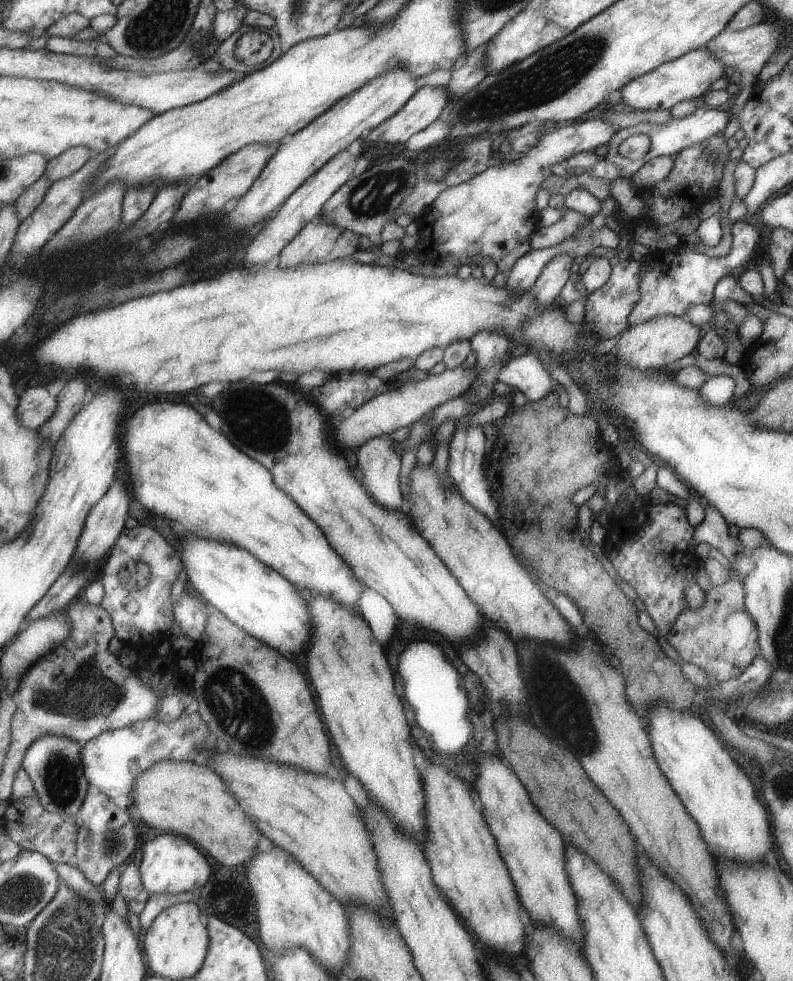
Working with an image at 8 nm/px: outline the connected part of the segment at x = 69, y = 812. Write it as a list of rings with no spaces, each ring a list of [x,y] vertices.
[[[55,735],[36,738],[22,754],[20,766],[31,779],[36,798],[51,814],[62,815],[65,819],[77,820],[79,807],[86,797],[88,782],[81,772],[80,746],[75,741]]]

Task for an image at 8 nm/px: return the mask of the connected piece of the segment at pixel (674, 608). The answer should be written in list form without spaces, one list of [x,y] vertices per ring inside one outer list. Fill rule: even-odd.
[[[671,500],[658,504],[640,502],[634,504],[632,511],[626,516],[611,516],[601,544],[602,553],[609,559],[618,576],[633,588],[637,598],[645,605],[645,610],[658,631],[657,636],[662,639],[686,607],[685,585],[695,583],[697,571],[702,568],[701,559],[694,552],[693,531],[694,528],[688,523],[685,511],[672,504]]]

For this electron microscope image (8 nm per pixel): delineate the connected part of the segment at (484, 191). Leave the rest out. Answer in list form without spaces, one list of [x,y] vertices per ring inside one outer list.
[[[593,118],[592,120],[583,120],[583,122],[571,122],[568,126],[561,126],[559,130],[547,128],[543,130],[541,135],[539,136],[539,142],[537,142],[537,146],[533,146],[533,148],[529,148],[525,154],[523,154],[520,158],[513,160],[511,162],[507,161],[497,161],[491,164],[490,167],[485,168],[484,172],[469,178],[466,182],[445,188],[442,192],[437,194],[437,197],[433,202],[431,202],[430,206],[425,208],[424,212],[418,218],[418,235],[419,242],[415,244],[415,247],[411,248],[411,253],[417,258],[417,260],[421,260],[422,263],[430,263],[430,264],[453,264],[456,268],[458,266],[470,265],[473,266],[475,263],[471,263],[470,257],[476,254],[481,255],[481,260],[491,261],[495,264],[497,272],[507,274],[508,270],[511,270],[513,266],[513,262],[517,262],[521,256],[525,256],[525,254],[529,254],[531,252],[531,236],[533,232],[535,232],[538,228],[538,212],[535,205],[535,196],[538,190],[540,190],[541,182],[547,178],[547,176],[551,176],[551,171],[549,167],[555,163],[561,163],[563,160],[569,158],[569,156],[573,156],[573,154],[578,154],[579,152],[585,151],[594,151],[596,147],[602,146],[606,144],[611,139],[611,136],[615,132],[618,132],[617,128],[613,128],[613,126],[609,126],[603,118]]]

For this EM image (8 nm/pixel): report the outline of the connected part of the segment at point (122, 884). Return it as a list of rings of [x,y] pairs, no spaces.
[[[132,860],[120,867],[118,891],[133,914],[139,915],[143,911],[149,894],[142,886],[139,868],[133,866]]]

